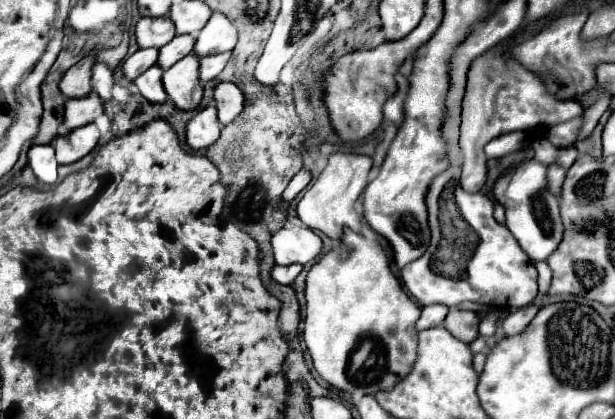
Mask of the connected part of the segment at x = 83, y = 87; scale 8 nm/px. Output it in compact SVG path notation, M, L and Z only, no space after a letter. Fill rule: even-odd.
M86 56L64 74L64 78L60 82L60 90L64 92L66 98L78 98L78 96L92 92L92 88L90 88L90 68L94 68L94 64L96 64L94 56Z

